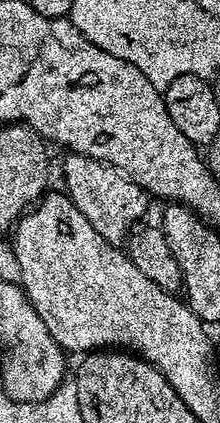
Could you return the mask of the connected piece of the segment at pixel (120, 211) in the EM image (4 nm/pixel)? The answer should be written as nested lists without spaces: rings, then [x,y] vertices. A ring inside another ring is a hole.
[[[67,153],[64,156],[63,183],[73,205],[85,213],[85,221],[89,221],[89,225],[93,225],[108,243],[118,244],[126,240],[136,230],[138,219],[147,211],[147,192],[108,163],[91,159],[88,155]]]

